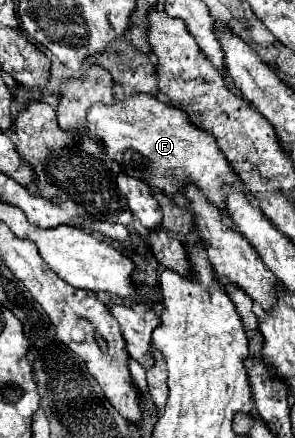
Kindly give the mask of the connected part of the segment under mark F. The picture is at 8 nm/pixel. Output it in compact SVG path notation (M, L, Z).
M138 94L134 98L114 100L112 106L102 102L94 104L88 112L88 126L100 142L108 158L136 178L142 178L152 190L178 192L188 184L198 186L204 196L220 212L226 214L224 186L240 186L248 194L246 186L238 182L238 176L230 170L226 156L218 150L216 138L188 122L188 114L170 104L158 102L152 94Z

